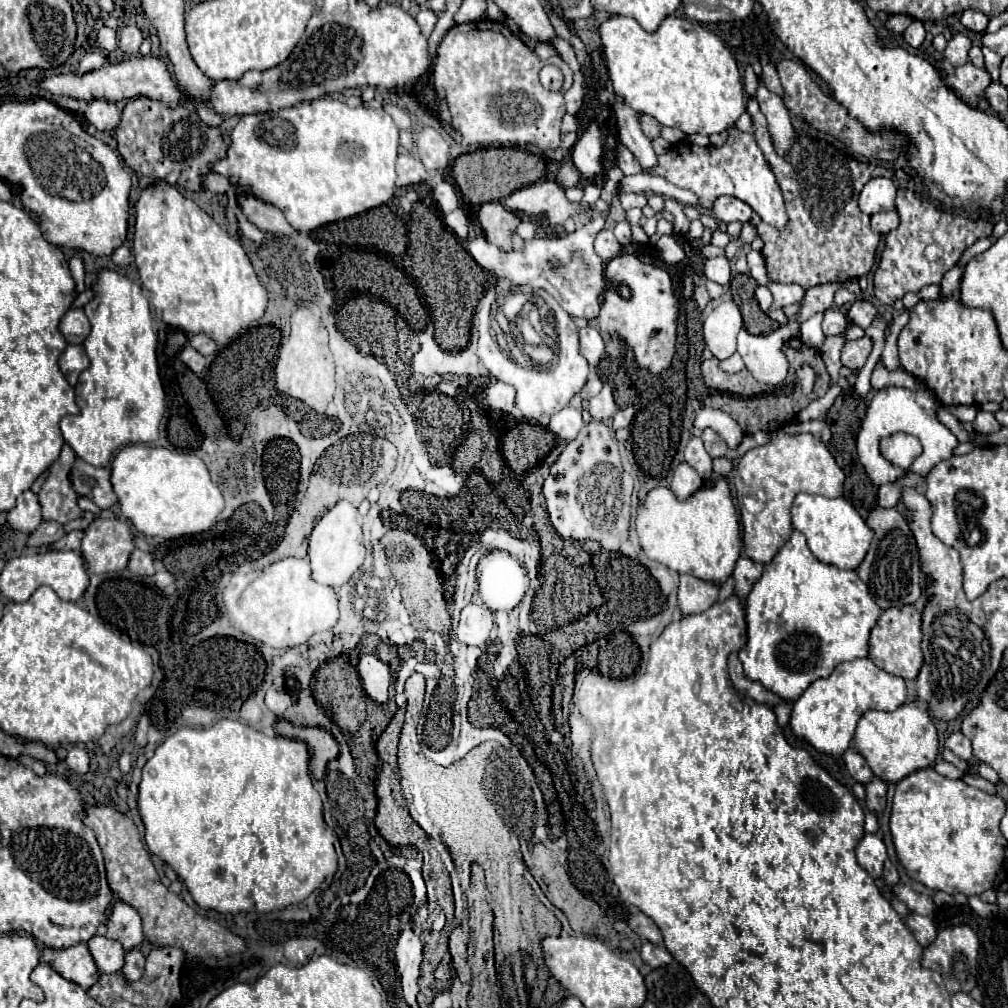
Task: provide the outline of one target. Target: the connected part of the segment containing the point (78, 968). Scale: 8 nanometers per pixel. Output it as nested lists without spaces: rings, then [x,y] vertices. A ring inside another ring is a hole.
[[[85,943],[65,949],[45,949],[43,961],[49,963],[53,971],[81,985],[83,989],[89,989],[99,979],[99,971]]]

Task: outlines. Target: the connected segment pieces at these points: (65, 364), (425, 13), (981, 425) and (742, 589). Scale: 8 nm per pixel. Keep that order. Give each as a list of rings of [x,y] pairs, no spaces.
[[[67,345],[67,349],[59,357],[59,369],[67,377],[71,385],[77,383],[77,377],[81,371],[89,367],[89,359],[85,359],[85,351],[81,345]]]
[[[423,7],[423,9],[417,13],[415,21],[417,21],[417,25],[421,27],[421,33],[423,33],[425,37],[429,37],[429,33],[431,33],[431,31],[433,31],[433,27],[435,27],[437,15],[435,15],[431,9],[425,9],[425,7]]]
[[[979,411],[977,413],[977,417],[973,421],[973,427],[979,433],[997,433],[1001,429],[999,421],[995,419],[995,415],[993,413],[987,413],[987,411]]]
[[[739,557],[733,577],[735,577],[735,593],[745,599],[749,595],[749,591],[753,589],[753,585],[757,583],[757,579],[763,573],[763,565],[751,561],[749,557]]]

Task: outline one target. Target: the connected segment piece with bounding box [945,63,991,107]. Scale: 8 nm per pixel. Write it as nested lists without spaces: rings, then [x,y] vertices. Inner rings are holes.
[[[967,63],[957,67],[955,75],[945,75],[945,83],[949,83],[949,87],[953,87],[957,95],[965,99],[965,103],[973,103],[973,107],[977,107],[977,99],[985,93],[985,87],[991,83],[991,77],[987,69],[979,69],[973,63]]]

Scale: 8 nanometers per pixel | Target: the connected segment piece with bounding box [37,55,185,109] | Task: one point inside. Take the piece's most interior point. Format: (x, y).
(138, 76)

